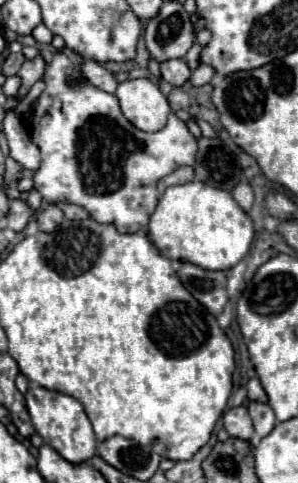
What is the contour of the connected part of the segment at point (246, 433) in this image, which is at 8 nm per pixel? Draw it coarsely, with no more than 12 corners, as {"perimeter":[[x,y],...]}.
{"perimeter":[[247,407],[223,415],[227,433],[235,439],[251,439],[253,421]]}

